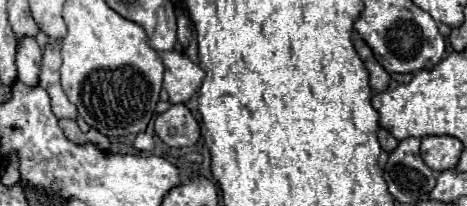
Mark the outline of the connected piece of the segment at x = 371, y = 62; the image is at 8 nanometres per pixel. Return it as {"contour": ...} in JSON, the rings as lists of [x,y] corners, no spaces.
{"contour":[[[356,32],[352,34],[352,40],[354,40],[354,46],[356,46],[366,70],[370,72],[370,86],[372,86],[372,90],[374,92],[384,92],[388,88],[388,84],[390,84],[390,74],[376,62],[372,50],[368,48],[368,44]]]}

